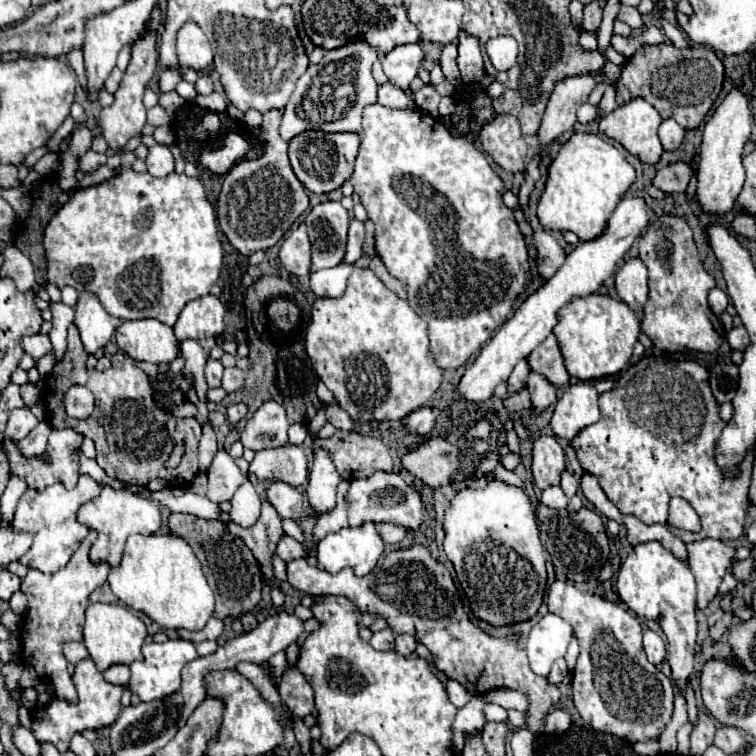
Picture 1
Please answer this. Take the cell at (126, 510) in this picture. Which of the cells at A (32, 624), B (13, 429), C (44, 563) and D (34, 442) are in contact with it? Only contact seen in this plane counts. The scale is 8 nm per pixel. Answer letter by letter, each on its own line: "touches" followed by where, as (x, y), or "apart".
A: touches (90, 548)
B: apart
C: touches (80, 506)
D: apart

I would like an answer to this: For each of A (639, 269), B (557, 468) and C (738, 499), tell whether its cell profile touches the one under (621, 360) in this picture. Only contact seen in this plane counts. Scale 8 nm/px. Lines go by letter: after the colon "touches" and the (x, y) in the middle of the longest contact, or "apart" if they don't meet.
A: touches (630, 307)
B: apart
C: touches (622, 370)

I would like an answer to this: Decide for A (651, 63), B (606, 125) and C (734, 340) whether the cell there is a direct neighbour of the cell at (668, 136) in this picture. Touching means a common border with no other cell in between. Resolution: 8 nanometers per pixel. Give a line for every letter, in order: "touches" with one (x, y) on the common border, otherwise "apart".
A: touches (677, 122)
B: touches (658, 136)
C: apart

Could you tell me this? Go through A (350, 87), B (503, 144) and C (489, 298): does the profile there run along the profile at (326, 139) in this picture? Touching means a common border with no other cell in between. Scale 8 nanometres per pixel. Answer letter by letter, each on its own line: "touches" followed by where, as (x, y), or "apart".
A: touches (323, 131)
B: apart
C: touches (355, 157)

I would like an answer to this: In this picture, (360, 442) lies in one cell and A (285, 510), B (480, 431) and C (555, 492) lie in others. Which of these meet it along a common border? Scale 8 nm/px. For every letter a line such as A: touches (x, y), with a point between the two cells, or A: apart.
A: apart
B: apart
C: apart

